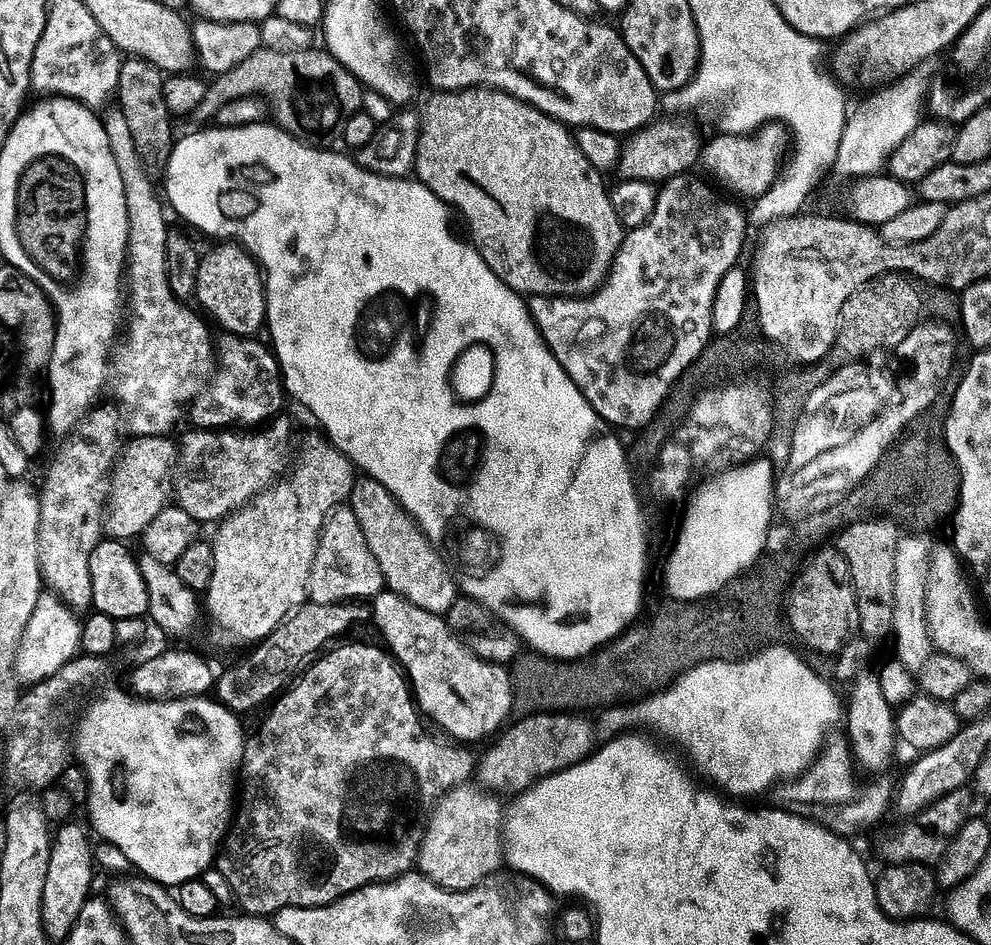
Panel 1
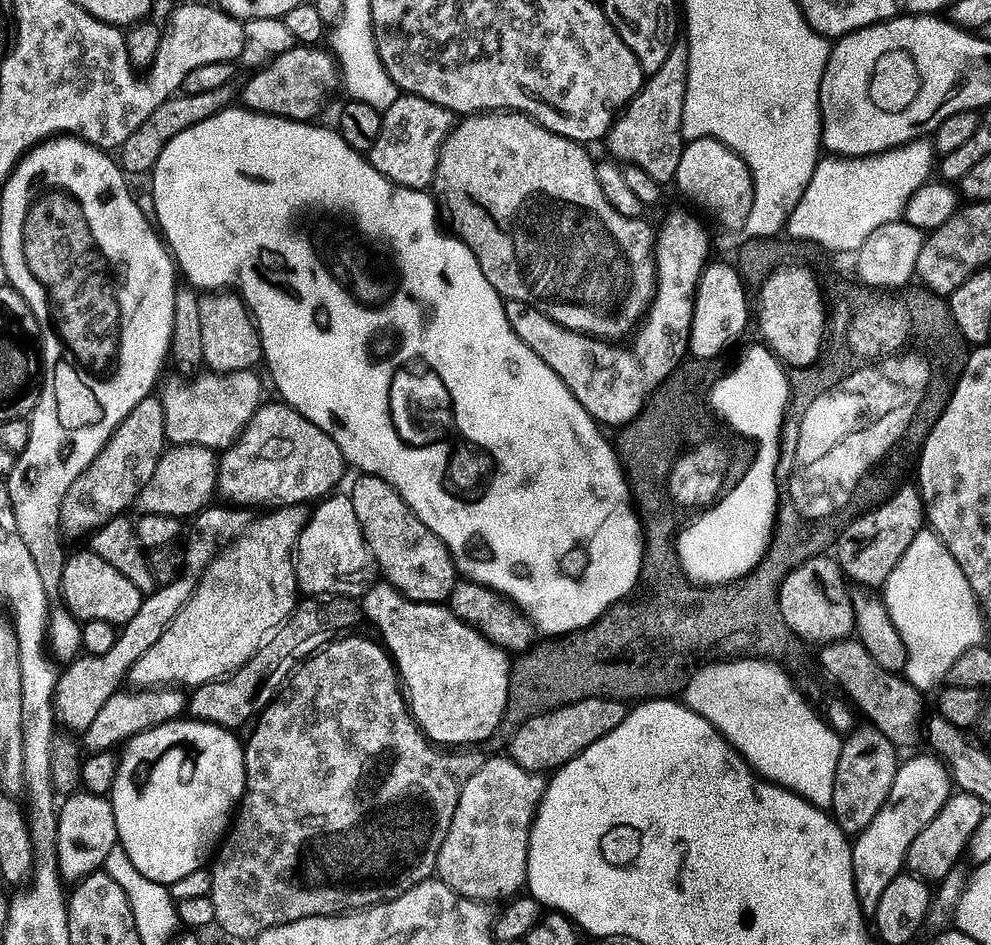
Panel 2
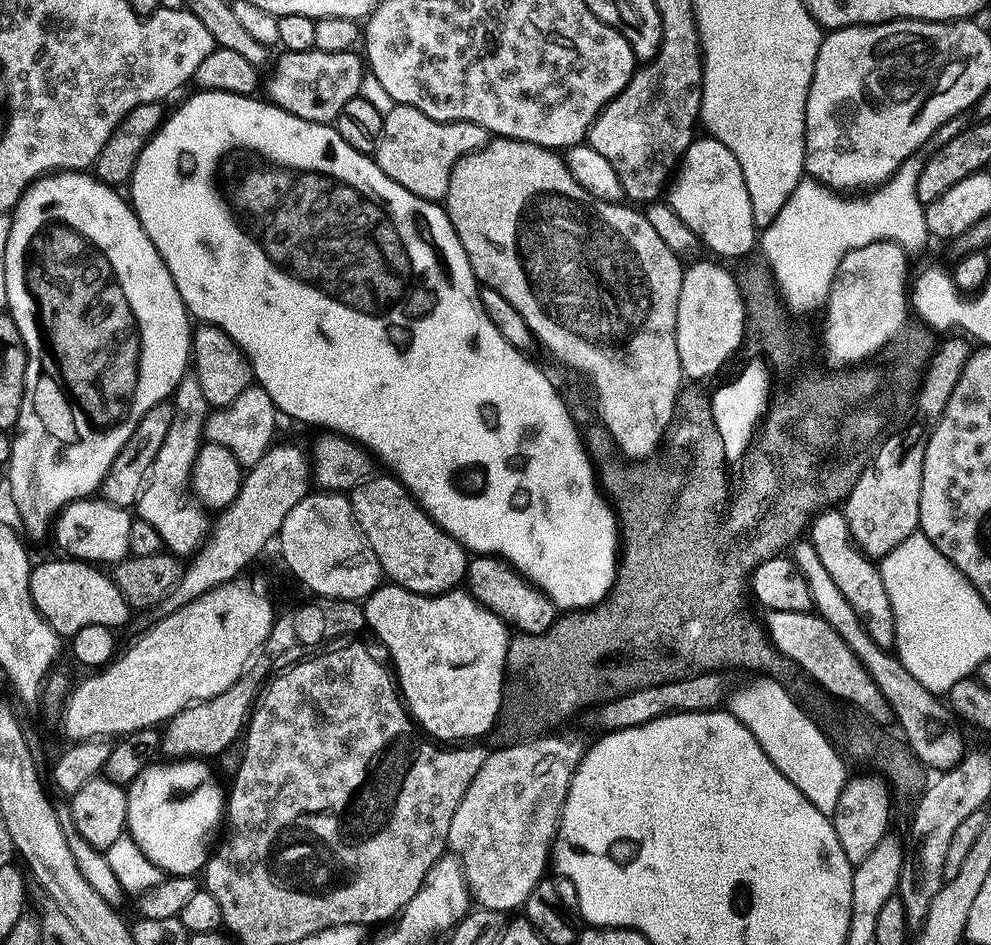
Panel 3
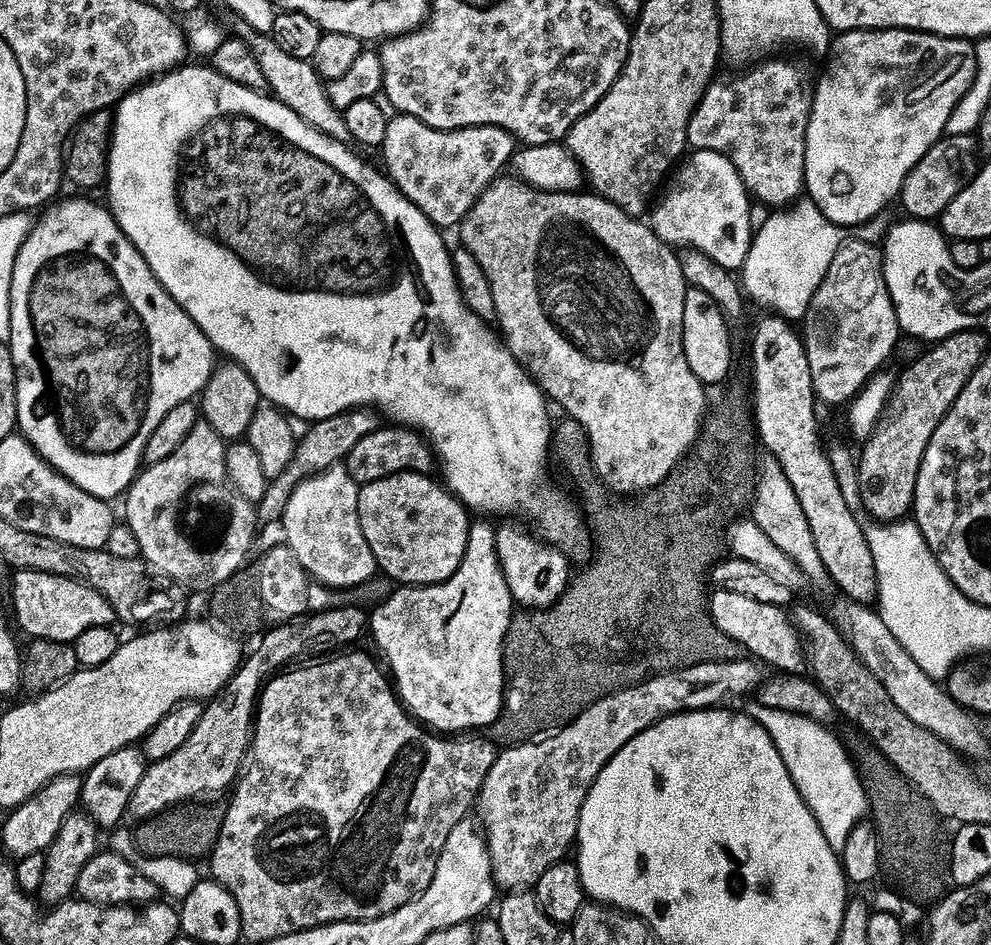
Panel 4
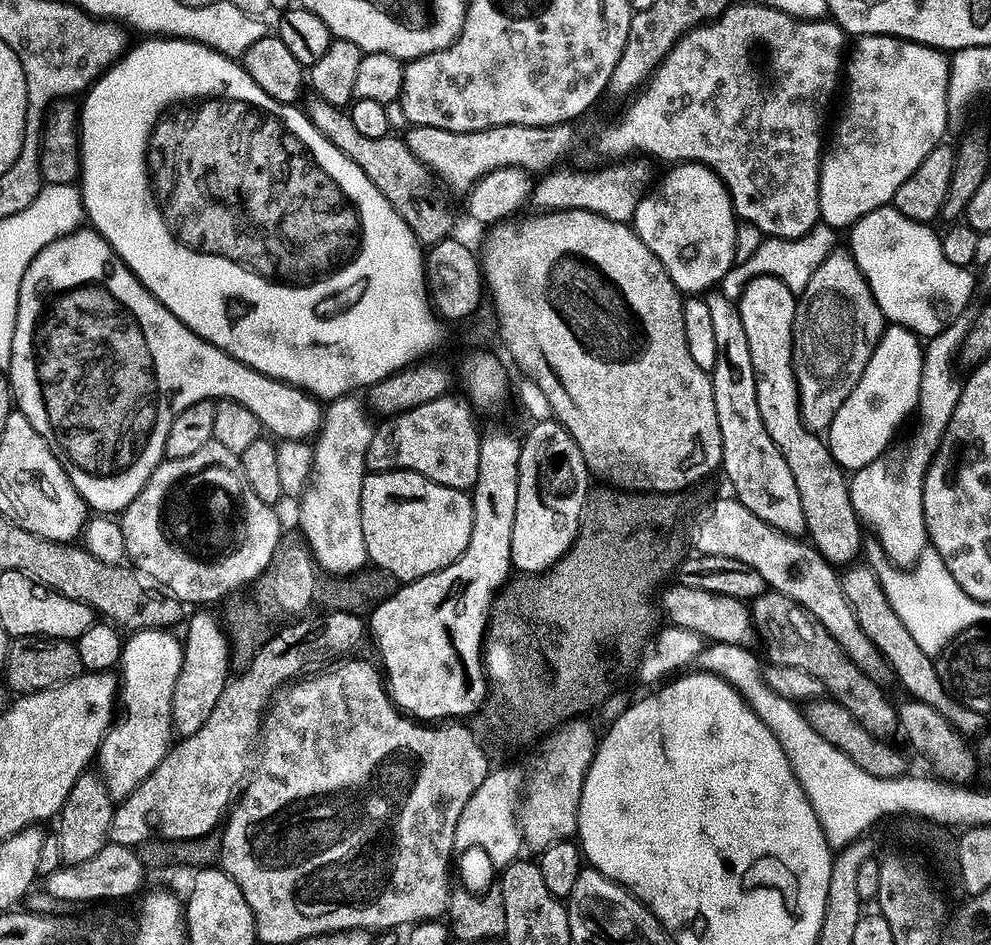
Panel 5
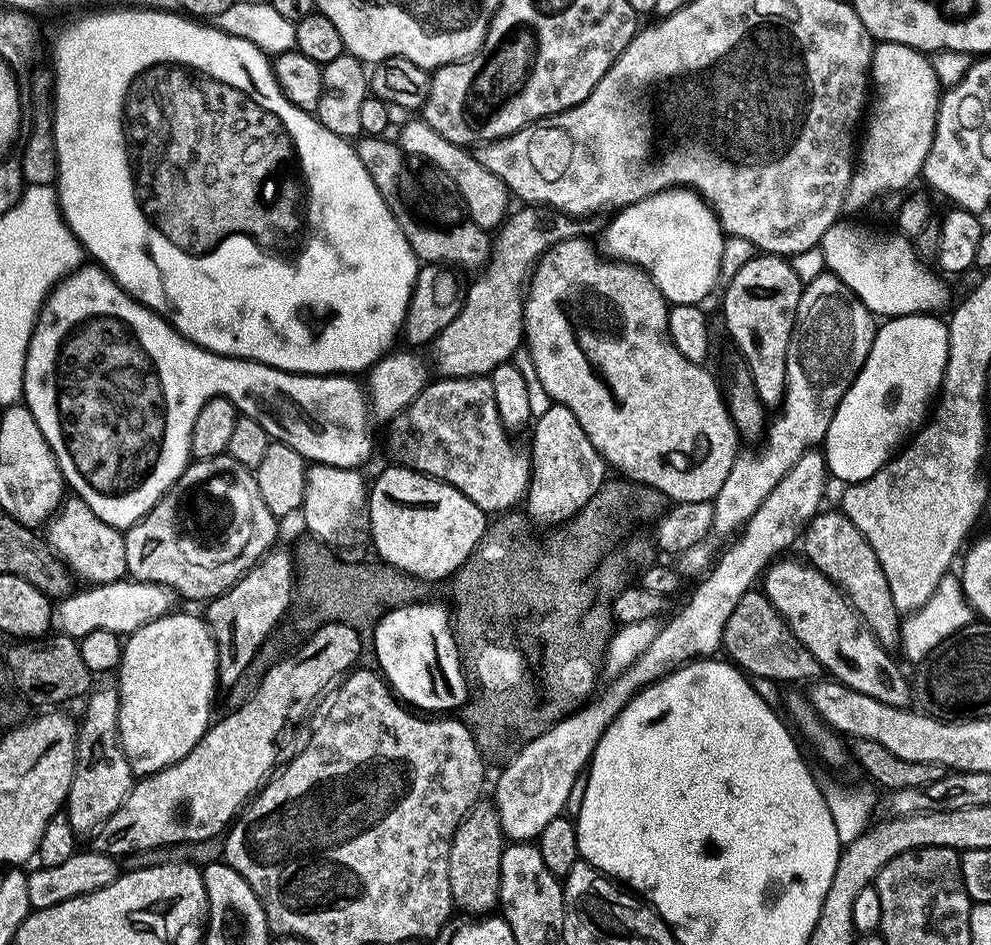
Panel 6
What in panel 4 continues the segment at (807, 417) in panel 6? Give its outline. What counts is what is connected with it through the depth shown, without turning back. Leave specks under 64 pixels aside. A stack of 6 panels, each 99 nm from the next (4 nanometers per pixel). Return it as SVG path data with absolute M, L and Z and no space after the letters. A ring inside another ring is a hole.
M850 244L844 246L834 258L824 283L809 306L808 315L802 321L804 349L810 358L810 374L816 387L816 399L821 405L851 405L860 395L860 389L883 369L880 367L891 358L896 343L902 340L892 295L885 287L885 280L878 280L878 274L884 274L885 259L881 249L871 248L868 244Z

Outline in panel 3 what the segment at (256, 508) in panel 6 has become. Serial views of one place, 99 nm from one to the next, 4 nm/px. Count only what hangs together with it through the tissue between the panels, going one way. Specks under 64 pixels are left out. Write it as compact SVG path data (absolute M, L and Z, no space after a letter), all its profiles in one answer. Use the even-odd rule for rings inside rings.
M185 376L178 386L174 403L174 426L170 426L170 434L166 434L166 442L162 442L162 450L158 450L152 475L140 496L138 516L139 519L150 522L154 530L158 530L161 545L171 555L177 558L192 558L203 548L214 527L213 521L208 521L209 513L192 491L192 471L206 440L204 428L208 425L210 415L206 394L202 394L202 382L197 376Z

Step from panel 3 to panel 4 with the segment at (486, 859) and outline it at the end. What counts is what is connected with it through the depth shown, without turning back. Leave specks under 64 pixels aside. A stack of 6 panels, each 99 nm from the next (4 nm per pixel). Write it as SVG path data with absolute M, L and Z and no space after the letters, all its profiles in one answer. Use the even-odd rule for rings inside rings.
M690 666L686 670L667 672L653 680L642 682L633 688L622 690L610 698L602 698L590 706L570 724L537 739L530 744L519 744L516 748L504 748L497 755L494 766L480 791L478 812L479 823L487 837L492 874L500 890L528 890L539 882L552 866L562 860L560 840L567 836L580 835L582 806L604 767L629 744L638 734L650 730L659 720L676 716L679 712L702 712L719 707L718 690L706 684L708 676L702 666Z

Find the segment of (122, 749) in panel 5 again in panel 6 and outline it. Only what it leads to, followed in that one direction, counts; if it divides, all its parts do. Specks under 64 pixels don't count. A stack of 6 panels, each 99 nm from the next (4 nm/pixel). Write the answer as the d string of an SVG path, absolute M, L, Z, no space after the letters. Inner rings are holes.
M169 614L142 626L142 630L127 637L123 645L118 676L120 693L120 744L133 773L143 778L153 776L182 762L202 742L214 723L212 703L220 688L220 663L216 640L208 628L207 619Z

